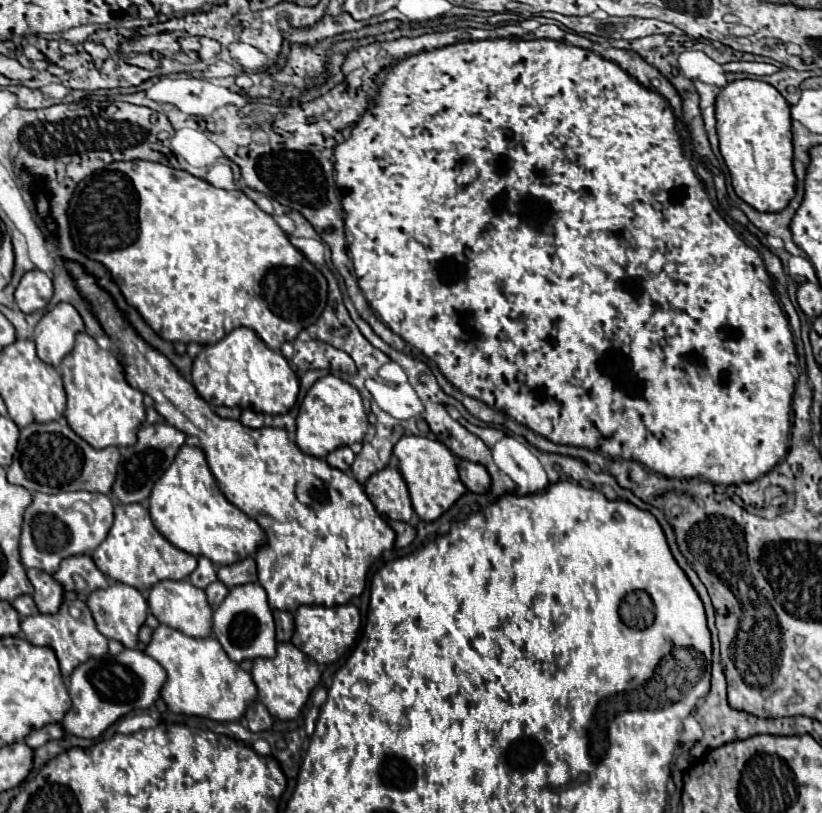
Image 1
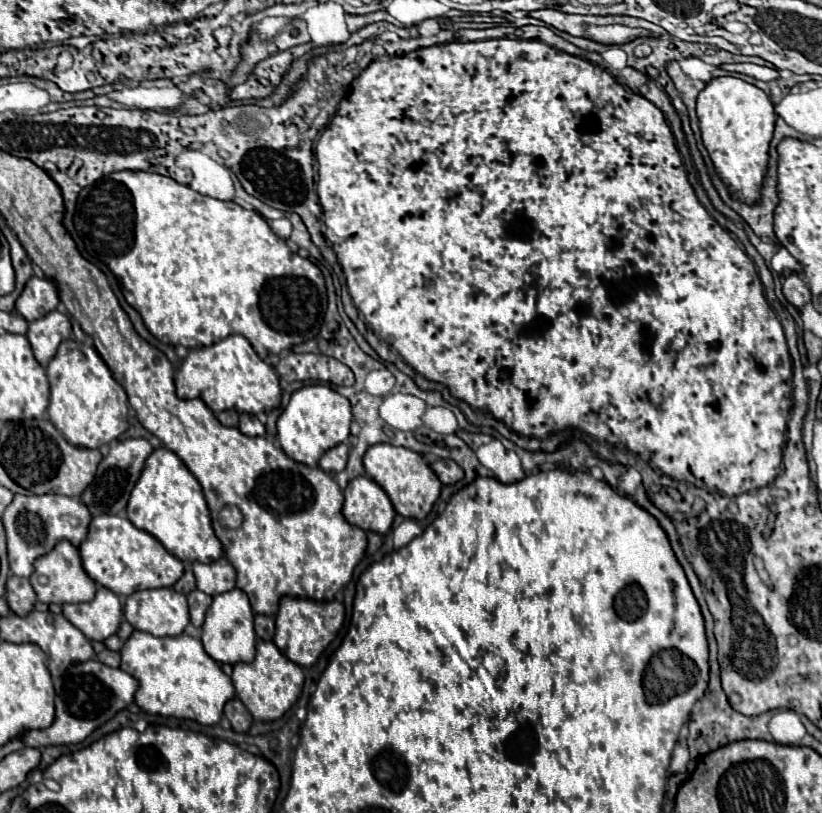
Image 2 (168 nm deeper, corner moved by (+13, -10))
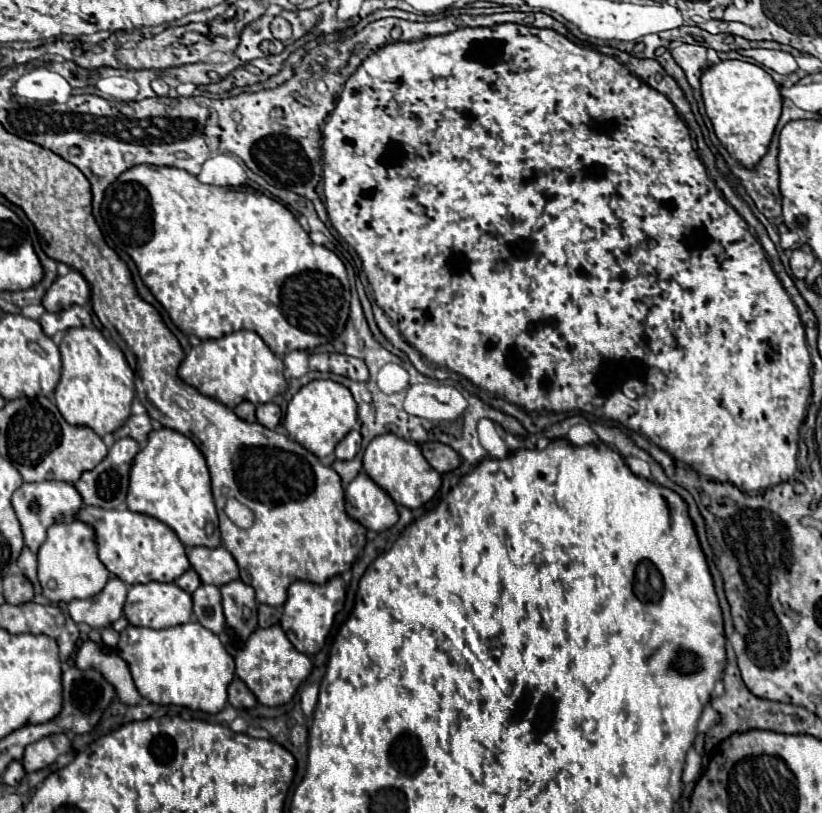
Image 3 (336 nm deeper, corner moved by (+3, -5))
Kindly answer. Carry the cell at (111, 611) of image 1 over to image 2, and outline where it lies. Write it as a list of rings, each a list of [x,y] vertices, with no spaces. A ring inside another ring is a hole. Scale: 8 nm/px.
[[[107,587],[97,589],[97,597],[89,603],[63,605],[63,615],[91,641],[105,641],[121,623],[123,607],[119,597]]]

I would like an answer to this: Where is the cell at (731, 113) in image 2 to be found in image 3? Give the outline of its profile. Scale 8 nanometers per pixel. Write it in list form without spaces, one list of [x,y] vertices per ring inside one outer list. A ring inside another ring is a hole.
[[[723,60],[703,72],[701,92],[707,116],[719,142],[741,166],[755,168],[763,154],[767,154],[781,116],[783,98],[775,80],[757,64],[743,60]]]

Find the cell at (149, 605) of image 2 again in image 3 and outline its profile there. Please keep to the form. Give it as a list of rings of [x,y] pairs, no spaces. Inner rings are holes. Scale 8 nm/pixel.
[[[137,584],[129,588],[125,616],[133,626],[179,626],[193,616],[193,598],[177,584]]]

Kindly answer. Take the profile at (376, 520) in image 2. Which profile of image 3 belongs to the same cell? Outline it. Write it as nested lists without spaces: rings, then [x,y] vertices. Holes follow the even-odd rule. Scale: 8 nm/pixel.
[[[365,472],[345,488],[345,510],[353,520],[375,532],[385,532],[399,520],[397,504]]]

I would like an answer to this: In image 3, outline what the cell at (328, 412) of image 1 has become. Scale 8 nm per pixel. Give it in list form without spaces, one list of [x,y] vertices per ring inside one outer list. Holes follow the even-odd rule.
[[[311,380],[289,402],[283,424],[289,436],[295,438],[303,448],[311,450],[319,458],[325,458],[333,454],[337,442],[341,442],[357,424],[357,402],[343,384],[333,380]]]

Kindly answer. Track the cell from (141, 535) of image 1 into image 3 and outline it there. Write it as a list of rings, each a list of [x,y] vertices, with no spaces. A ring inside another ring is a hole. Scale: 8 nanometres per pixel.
[[[85,506],[79,512],[79,520],[95,530],[99,560],[105,564],[105,568],[131,586],[147,584],[153,580],[175,582],[179,576],[191,570],[187,550],[179,542],[177,534],[169,526],[147,514],[131,510],[99,510],[93,506]]]

